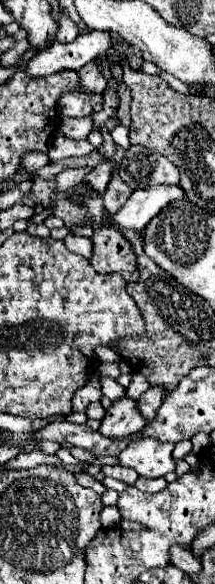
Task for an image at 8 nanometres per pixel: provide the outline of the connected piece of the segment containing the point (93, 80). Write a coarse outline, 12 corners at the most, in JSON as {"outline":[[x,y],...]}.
{"outline":[[98,60],[80,68],[80,90],[104,92],[106,76]]}

